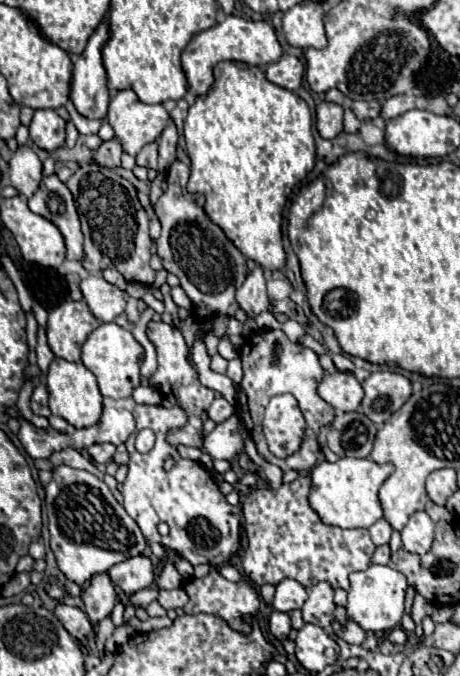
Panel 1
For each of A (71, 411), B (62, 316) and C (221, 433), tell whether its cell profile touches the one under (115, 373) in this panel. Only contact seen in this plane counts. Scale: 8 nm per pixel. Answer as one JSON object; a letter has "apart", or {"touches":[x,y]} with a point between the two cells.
{"A":{"touches":[94,377]},"B":{"touches":[85,339]},"C":"apart"}

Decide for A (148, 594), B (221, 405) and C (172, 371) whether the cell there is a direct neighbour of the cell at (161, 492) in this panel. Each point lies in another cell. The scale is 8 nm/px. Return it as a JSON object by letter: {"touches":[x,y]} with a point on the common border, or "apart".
{"A":"apart","B":"apart","C":{"touches":[179,429]}}

